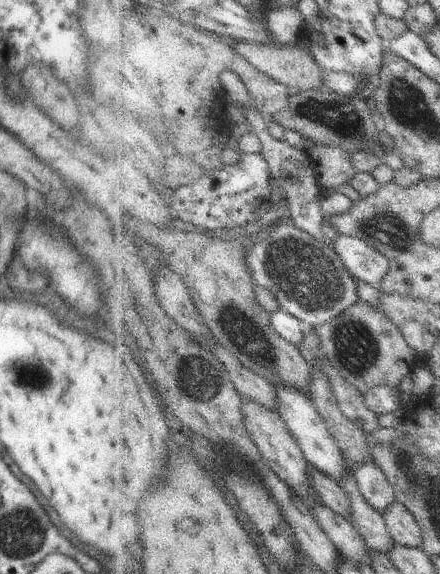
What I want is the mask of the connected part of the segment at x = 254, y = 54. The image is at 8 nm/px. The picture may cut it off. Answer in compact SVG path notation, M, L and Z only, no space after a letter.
M231 40L233 47L246 58L264 71L268 76L287 84L293 90L312 90L322 89L324 87L324 68L316 62L314 58L314 52L310 52L308 48L304 46L298 46L298 48L278 48L274 45L252 45L248 41Z

